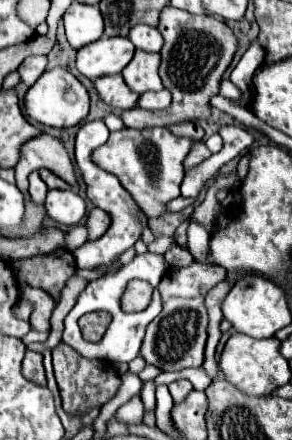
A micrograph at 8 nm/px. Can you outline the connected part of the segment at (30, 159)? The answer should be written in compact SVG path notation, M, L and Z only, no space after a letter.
M40 133L32 139L28 139L20 147L20 161L16 163L16 187L22 191L24 197L28 195L28 175L36 169L50 169L58 177L62 177L72 187L76 185L74 165L70 163L70 157L62 145L60 139Z

